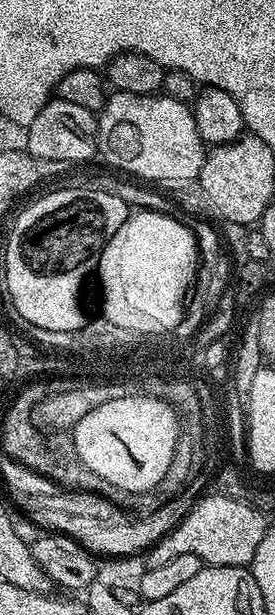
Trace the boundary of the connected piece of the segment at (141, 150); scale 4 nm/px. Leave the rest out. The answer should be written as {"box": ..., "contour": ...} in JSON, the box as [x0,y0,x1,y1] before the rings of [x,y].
{"box":[97,91,205,183],"contour":[[[115,91],[103,104],[97,120],[99,123],[97,153],[100,158],[103,156],[112,165],[108,165],[112,170],[122,171],[132,178],[142,179],[147,183],[160,183],[167,179],[198,178],[203,166],[205,146],[197,131],[197,123],[190,104],[159,93]]]}

